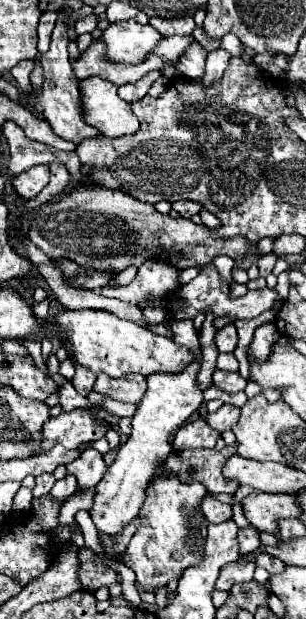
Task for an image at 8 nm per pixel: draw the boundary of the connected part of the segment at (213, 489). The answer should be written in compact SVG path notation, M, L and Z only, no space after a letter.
M230 445L224 449L188 449L188 451L172 451L166 459L166 471L176 473L184 483L198 481L210 493L226 493L234 495L240 487L238 481L230 481L222 477L222 465L226 457L236 453L238 445Z

